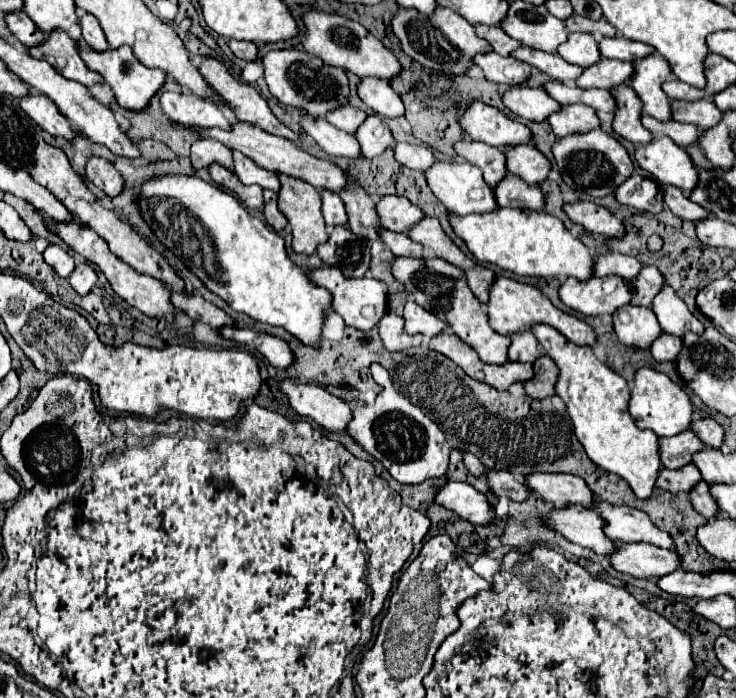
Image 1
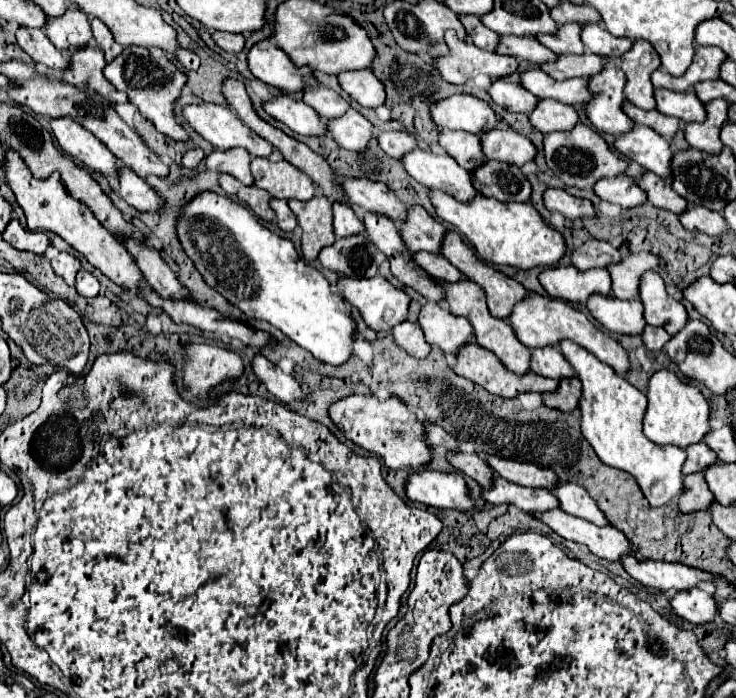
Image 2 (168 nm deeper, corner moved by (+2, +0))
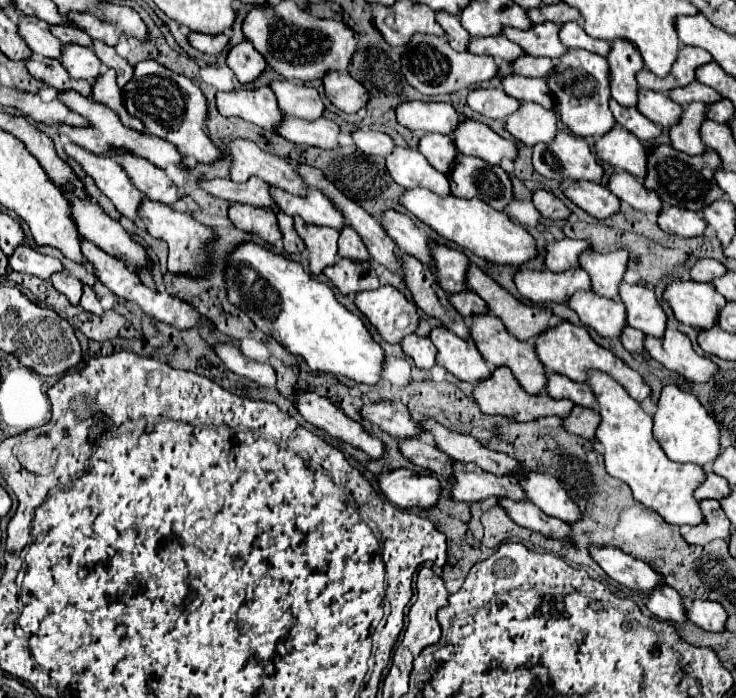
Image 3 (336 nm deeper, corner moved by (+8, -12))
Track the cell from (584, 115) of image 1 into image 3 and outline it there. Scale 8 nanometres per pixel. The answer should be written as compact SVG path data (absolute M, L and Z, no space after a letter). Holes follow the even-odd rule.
M521 102L519 110L505 120L505 128L527 146L551 142L557 134L557 114L535 102Z

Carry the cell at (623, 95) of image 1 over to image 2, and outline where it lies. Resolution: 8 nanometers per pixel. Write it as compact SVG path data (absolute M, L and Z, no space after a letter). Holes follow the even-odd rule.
M605 58L599 74L587 78L591 100L585 104L585 114L599 132L621 136L631 130L633 122L623 114L623 84L625 72L619 66L619 58Z

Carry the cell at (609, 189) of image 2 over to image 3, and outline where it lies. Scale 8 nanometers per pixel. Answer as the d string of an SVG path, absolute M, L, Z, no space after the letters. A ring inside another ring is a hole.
M563 182L565 196L595 218L609 218L621 210L621 202L603 184L597 182Z

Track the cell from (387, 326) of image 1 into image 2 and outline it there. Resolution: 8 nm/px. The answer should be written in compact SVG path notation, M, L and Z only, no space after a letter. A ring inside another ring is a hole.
M403 322L391 330L391 336L395 342L411 356L415 358L427 358L431 352L431 346L425 340L425 334L419 324L413 322Z

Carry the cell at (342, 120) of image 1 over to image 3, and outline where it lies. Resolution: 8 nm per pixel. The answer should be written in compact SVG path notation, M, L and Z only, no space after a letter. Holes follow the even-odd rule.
M279 80L271 82L271 88L285 116L297 116L301 120L317 120L325 112L321 96L315 88L295 86L291 82L279 82Z

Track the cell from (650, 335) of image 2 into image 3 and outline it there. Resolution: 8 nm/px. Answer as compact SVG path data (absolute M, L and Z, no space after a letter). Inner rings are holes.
M631 326L625 328L621 334L621 342L629 352L645 352L645 334L641 330L633 330Z

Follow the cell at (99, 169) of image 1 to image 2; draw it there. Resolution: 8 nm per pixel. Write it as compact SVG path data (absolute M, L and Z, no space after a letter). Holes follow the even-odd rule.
M127 168L119 172L117 194L139 212L161 212L165 206L165 200L143 178Z

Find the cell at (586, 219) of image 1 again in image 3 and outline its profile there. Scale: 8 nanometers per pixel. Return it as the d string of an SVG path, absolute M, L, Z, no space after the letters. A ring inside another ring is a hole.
M545 190L533 192L533 204L541 212L541 216L545 216L549 220L567 220L571 216L569 208L559 198Z

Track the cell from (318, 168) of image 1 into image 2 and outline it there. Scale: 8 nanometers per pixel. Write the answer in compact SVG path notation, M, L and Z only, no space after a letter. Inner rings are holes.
M341 180L347 188L347 196L351 196L351 204L355 204L361 212L373 212L387 216L395 222L407 220L407 204L403 204L395 192L391 192L385 184L371 180Z

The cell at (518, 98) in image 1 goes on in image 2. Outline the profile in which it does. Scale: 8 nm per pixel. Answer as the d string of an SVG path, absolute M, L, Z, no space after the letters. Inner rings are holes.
M495 80L489 86L489 96L493 98L495 104L509 112L523 112L529 114L531 108L539 102L531 92L527 92L521 84L517 82L507 82L507 80Z

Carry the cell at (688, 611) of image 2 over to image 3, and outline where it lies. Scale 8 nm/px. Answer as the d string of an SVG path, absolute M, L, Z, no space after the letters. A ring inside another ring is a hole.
M659 586L657 590L653 590L651 598L647 600L647 608L659 620L675 622L675 624L685 624L687 622L683 598L671 586Z

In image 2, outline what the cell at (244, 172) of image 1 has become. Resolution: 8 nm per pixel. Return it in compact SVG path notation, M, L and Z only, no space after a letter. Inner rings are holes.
M253 158L251 172L255 176L255 186L271 192L273 198L295 198L307 202L317 194L315 182L303 170L285 160L275 162Z

